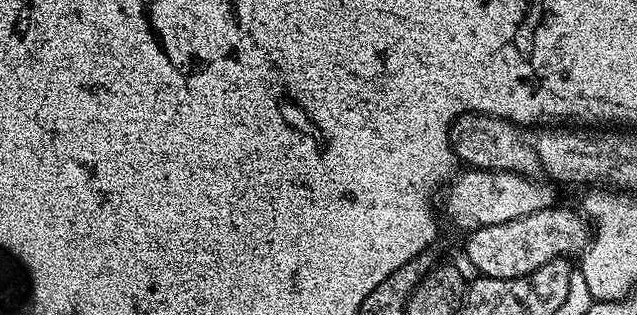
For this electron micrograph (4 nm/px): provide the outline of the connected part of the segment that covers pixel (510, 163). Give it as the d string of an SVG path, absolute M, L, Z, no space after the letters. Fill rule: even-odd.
M469 113L460 115L453 121L450 138L457 160L469 168L489 171L519 171L522 175L531 176L532 167L539 168L541 164L536 156L535 146L529 140L527 143L520 131L523 130L511 119Z

